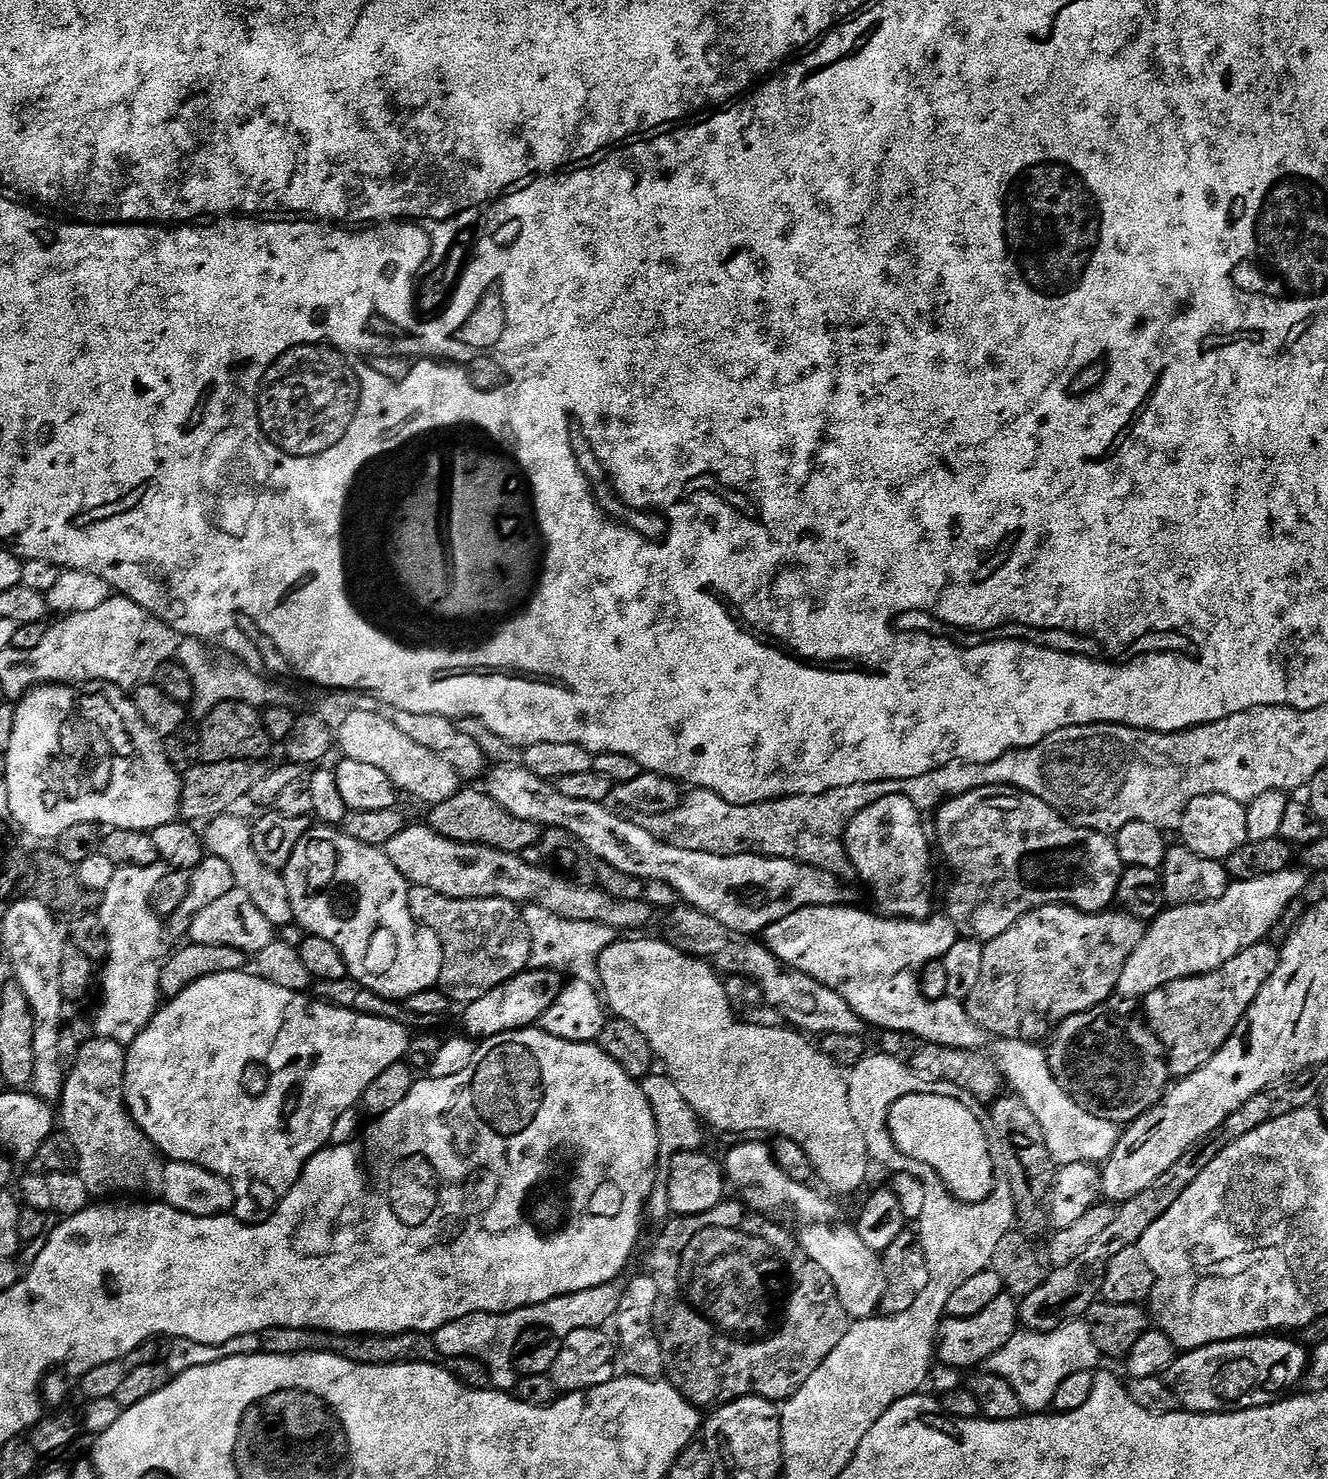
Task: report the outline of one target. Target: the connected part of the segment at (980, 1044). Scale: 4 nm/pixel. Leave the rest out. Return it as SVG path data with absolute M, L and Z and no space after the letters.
M818 906L803 908L782 922L774 922L762 934L762 943L782 962L791 968L810 974L818 982L830 986L864 1020L865 1025L876 1027L876 1030L889 1028L902 1030L919 1036L924 1044L937 1044L951 1048L970 1048L980 1050L985 1047L986 1034L968 1017L967 1007L957 1001L927 1000L920 993L920 972L935 960L943 960L946 950L954 946L958 933L948 921L947 915L933 914L927 920L898 920L877 914L875 911L863 912L857 906Z

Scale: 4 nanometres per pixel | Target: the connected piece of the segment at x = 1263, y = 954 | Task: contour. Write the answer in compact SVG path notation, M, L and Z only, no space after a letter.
M1271 942L1255 944L1230 958L1230 962L1218 970L1201 976L1181 976L1179 980L1171 980L1165 988L1155 988L1143 997L1142 1012L1146 1023L1162 1042L1168 1056L1168 1071L1173 1077L1194 1074L1222 1050L1279 964L1277 945Z

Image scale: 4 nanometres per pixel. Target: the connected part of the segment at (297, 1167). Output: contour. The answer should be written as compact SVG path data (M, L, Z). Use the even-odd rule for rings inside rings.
M248 970L214 974L194 982L188 989L169 999L148 1023L146 1030L142 1030L142 1034L138 1034L138 1038L126 1048L124 1103L136 1125L151 1138L156 1149L168 1160L197 1164L230 1182L236 1195L234 1215L245 1224L263 1222L276 1211L294 1182L298 1182L306 1162L310 1162L314 1154L329 1147L338 1114L356 1108L364 1097L366 1086L370 1086L370 1082L382 1074L382 1070L401 1063L408 1055L410 1033L398 1021L387 1020L384 1016L367 1016L364 1012L339 1008L336 1004L323 1004L310 997L303 992L282 990L282 986L274 986L274 982L266 982Z

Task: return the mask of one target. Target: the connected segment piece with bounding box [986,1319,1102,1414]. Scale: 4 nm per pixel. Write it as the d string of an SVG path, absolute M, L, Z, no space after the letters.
M1083 1319L1073 1320L1071 1324L1063 1324L1053 1332L1030 1332L1018 1330L986 1362L987 1371L998 1374L1018 1390L1018 1398L1022 1402L1025 1413L1044 1414L1052 1408L1052 1399L1058 1386L1070 1374L1092 1372L1102 1363L1098 1346L1094 1346L1094 1338L1090 1334L1087 1323Z

